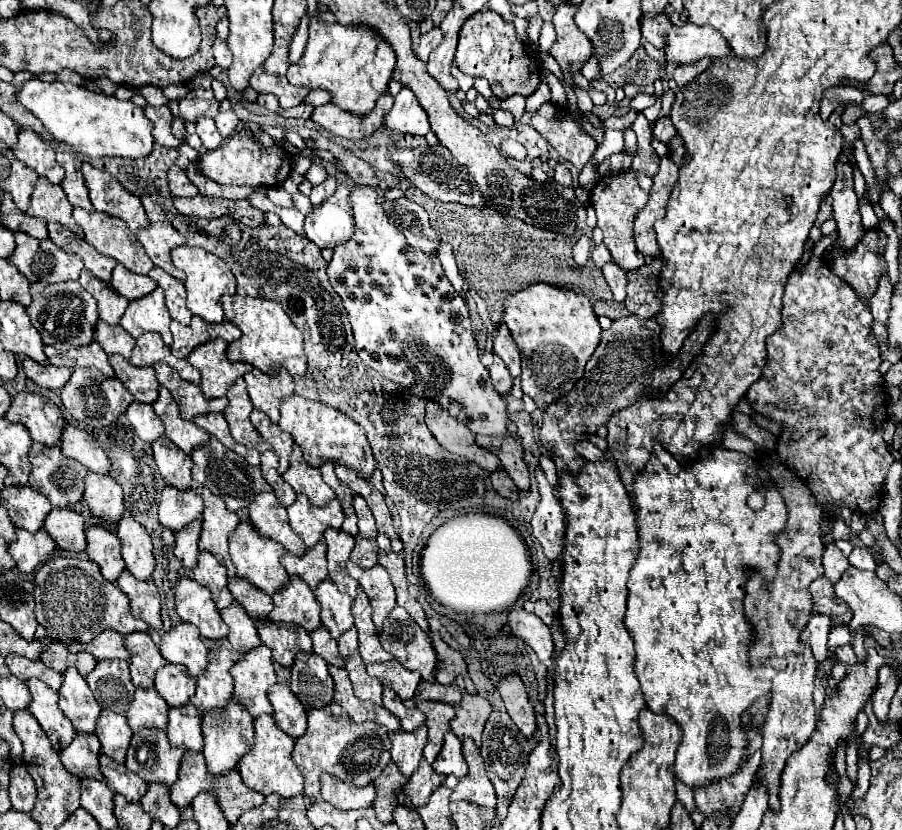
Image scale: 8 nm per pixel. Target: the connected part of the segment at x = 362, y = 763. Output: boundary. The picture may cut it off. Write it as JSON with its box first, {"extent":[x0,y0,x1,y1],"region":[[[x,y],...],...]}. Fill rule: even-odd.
{"extent":[293,704,391,801],"region":[[[329,704],[325,708],[315,708],[307,712],[307,732],[295,740],[293,762],[303,772],[305,796],[315,801],[322,800],[320,795],[321,772],[333,774],[343,782],[355,786],[373,784],[381,770],[391,762],[391,740],[387,728],[375,722],[355,724],[339,704]]]}

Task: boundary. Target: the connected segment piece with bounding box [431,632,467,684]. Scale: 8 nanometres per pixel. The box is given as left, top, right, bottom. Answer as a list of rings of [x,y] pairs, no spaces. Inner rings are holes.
[[[431,632],[431,640],[433,640],[433,646],[437,650],[437,656],[439,656],[439,662],[437,662],[437,672],[435,672],[435,678],[439,684],[453,684],[457,676],[467,676],[467,664],[461,656],[461,652],[449,648],[437,632]]]

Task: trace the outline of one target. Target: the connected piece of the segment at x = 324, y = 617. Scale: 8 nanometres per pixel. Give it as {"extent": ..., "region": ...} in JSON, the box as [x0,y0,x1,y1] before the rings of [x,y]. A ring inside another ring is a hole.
{"extent":[315,580,353,640],"region":[[[331,580],[321,582],[315,588],[317,602],[321,604],[321,622],[329,630],[329,634],[339,640],[343,632],[347,632],[353,626],[353,616],[351,616],[351,598],[341,594],[337,586]]]}

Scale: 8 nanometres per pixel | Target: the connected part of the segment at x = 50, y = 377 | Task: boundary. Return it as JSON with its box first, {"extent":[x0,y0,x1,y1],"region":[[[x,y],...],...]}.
{"extent":[23,358,71,390],"region":[[[29,358],[23,360],[23,368],[27,378],[31,378],[37,386],[47,390],[59,390],[71,376],[71,368],[57,368],[57,366],[41,366]]]}

